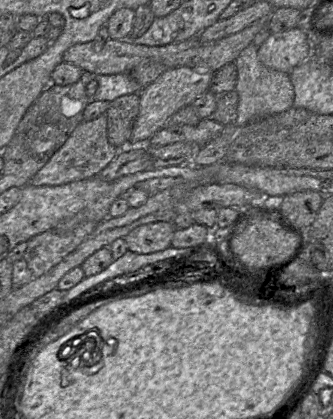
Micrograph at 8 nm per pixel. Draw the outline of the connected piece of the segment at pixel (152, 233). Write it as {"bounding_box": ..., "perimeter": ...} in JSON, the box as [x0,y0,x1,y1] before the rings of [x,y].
{"bounding_box":[124,222,175,254],"perimeter":[[[155,222],[135,228],[124,240],[128,251],[152,254],[171,247],[175,231],[172,222]]]}

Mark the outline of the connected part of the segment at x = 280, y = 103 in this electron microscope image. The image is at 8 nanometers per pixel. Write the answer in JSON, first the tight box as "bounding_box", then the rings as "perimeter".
{"bounding_box":[234,43,295,127],"perimeter":[[[254,43],[250,44],[234,61],[238,72],[235,91],[239,97],[235,124],[240,127],[260,118],[287,111],[294,105],[295,92],[289,74],[265,66],[259,59],[258,48]]]}

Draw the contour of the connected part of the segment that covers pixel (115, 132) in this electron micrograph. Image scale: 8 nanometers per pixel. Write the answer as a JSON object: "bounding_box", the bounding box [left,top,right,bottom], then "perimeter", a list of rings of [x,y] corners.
{"bounding_box":[106,94,140,149],"perimeter":[[[140,94],[121,96],[109,104],[106,112],[107,136],[111,145],[123,149],[130,145],[134,122],[139,113]]]}

